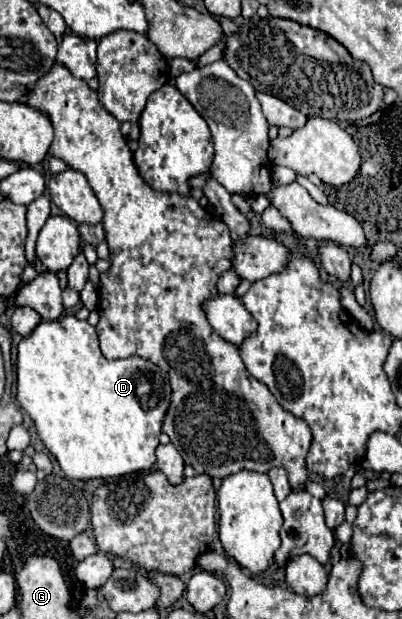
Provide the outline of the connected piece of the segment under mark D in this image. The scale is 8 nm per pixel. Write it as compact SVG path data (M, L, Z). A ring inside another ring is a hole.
M62 315L60 319L56 321L40 321L34 331L24 337L20 343L18 343L18 359L16 359L16 385L18 385L18 391L16 391L16 401L20 403L20 407L26 409L26 413L30 415L30 419L34 421L36 425L36 431L42 439L42 443L48 447L48 451L58 459L62 471L70 477L70 479L108 479L108 477L120 477L120 475L128 475L128 473L134 473L134 471L148 471L154 463L156 463L156 457L154 457L154 449L156 445L160 443L158 441L158 435L162 431L162 421L164 421L164 415L166 415L166 409L170 405L170 383L168 383L168 373L162 371L158 365L154 365L152 361L148 359L142 359L142 357L130 357L130 359L106 359L102 353L100 353L100 347L98 347L98 335L96 335L96 329L88 323L88 321L82 321L82 319L76 319L74 315Z

